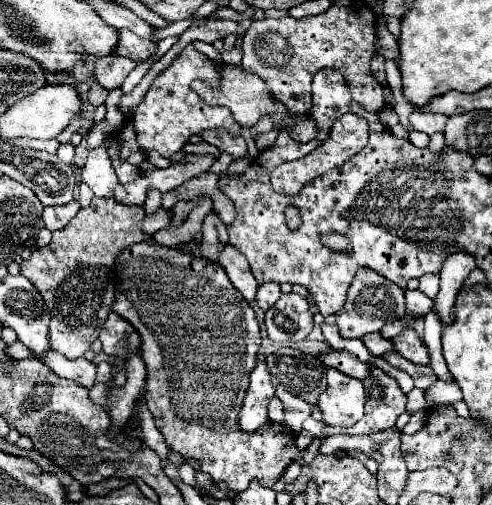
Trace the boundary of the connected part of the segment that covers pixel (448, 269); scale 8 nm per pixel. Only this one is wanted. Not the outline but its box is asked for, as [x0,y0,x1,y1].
[436,252,476,324]

